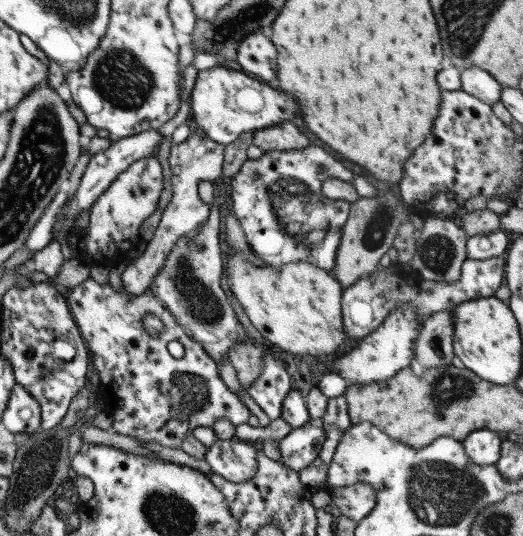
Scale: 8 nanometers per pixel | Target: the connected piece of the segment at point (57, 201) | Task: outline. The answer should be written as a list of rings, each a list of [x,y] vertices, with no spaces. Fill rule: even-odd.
[[[57,192],[51,203],[47,205],[41,216],[36,220],[36,223],[31,227],[23,242],[23,247],[27,248],[29,252],[37,252],[52,241],[52,226],[57,211],[64,206],[65,197],[65,193]]]

